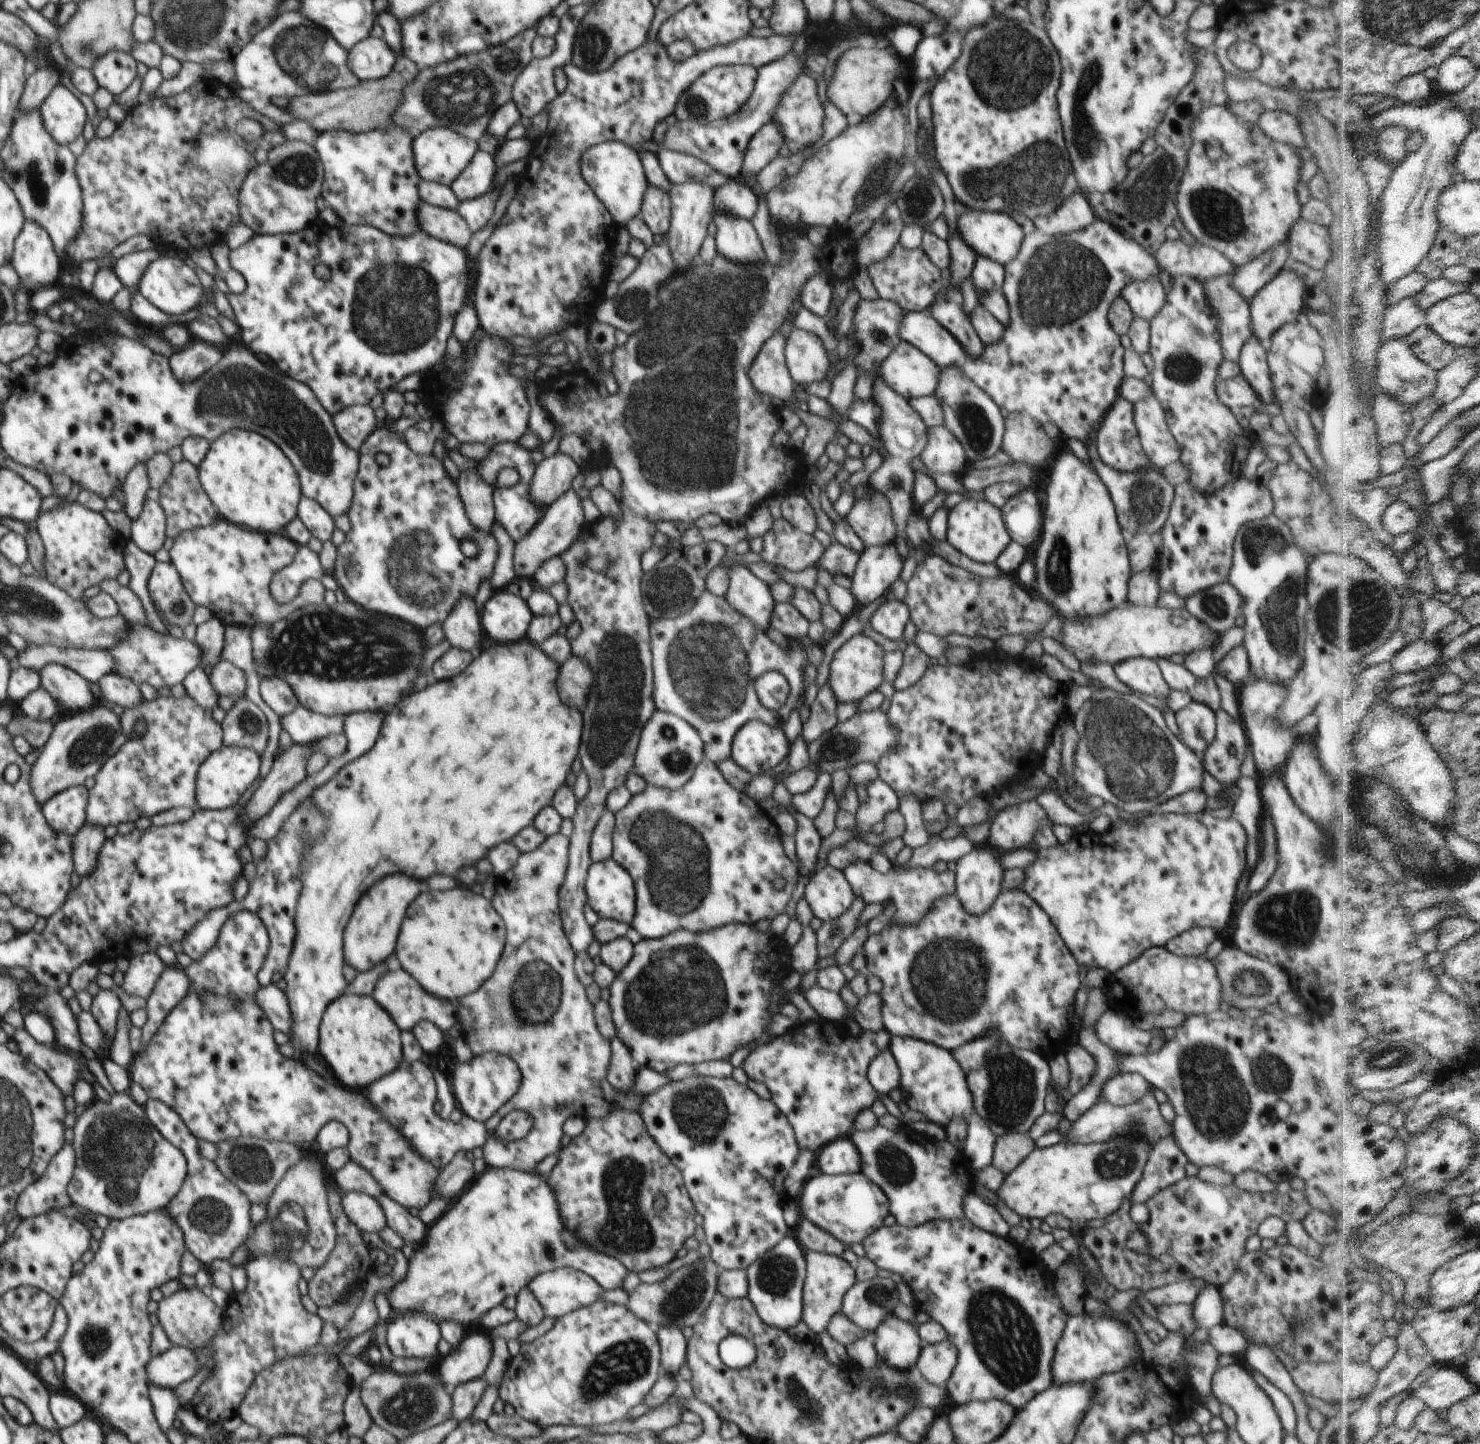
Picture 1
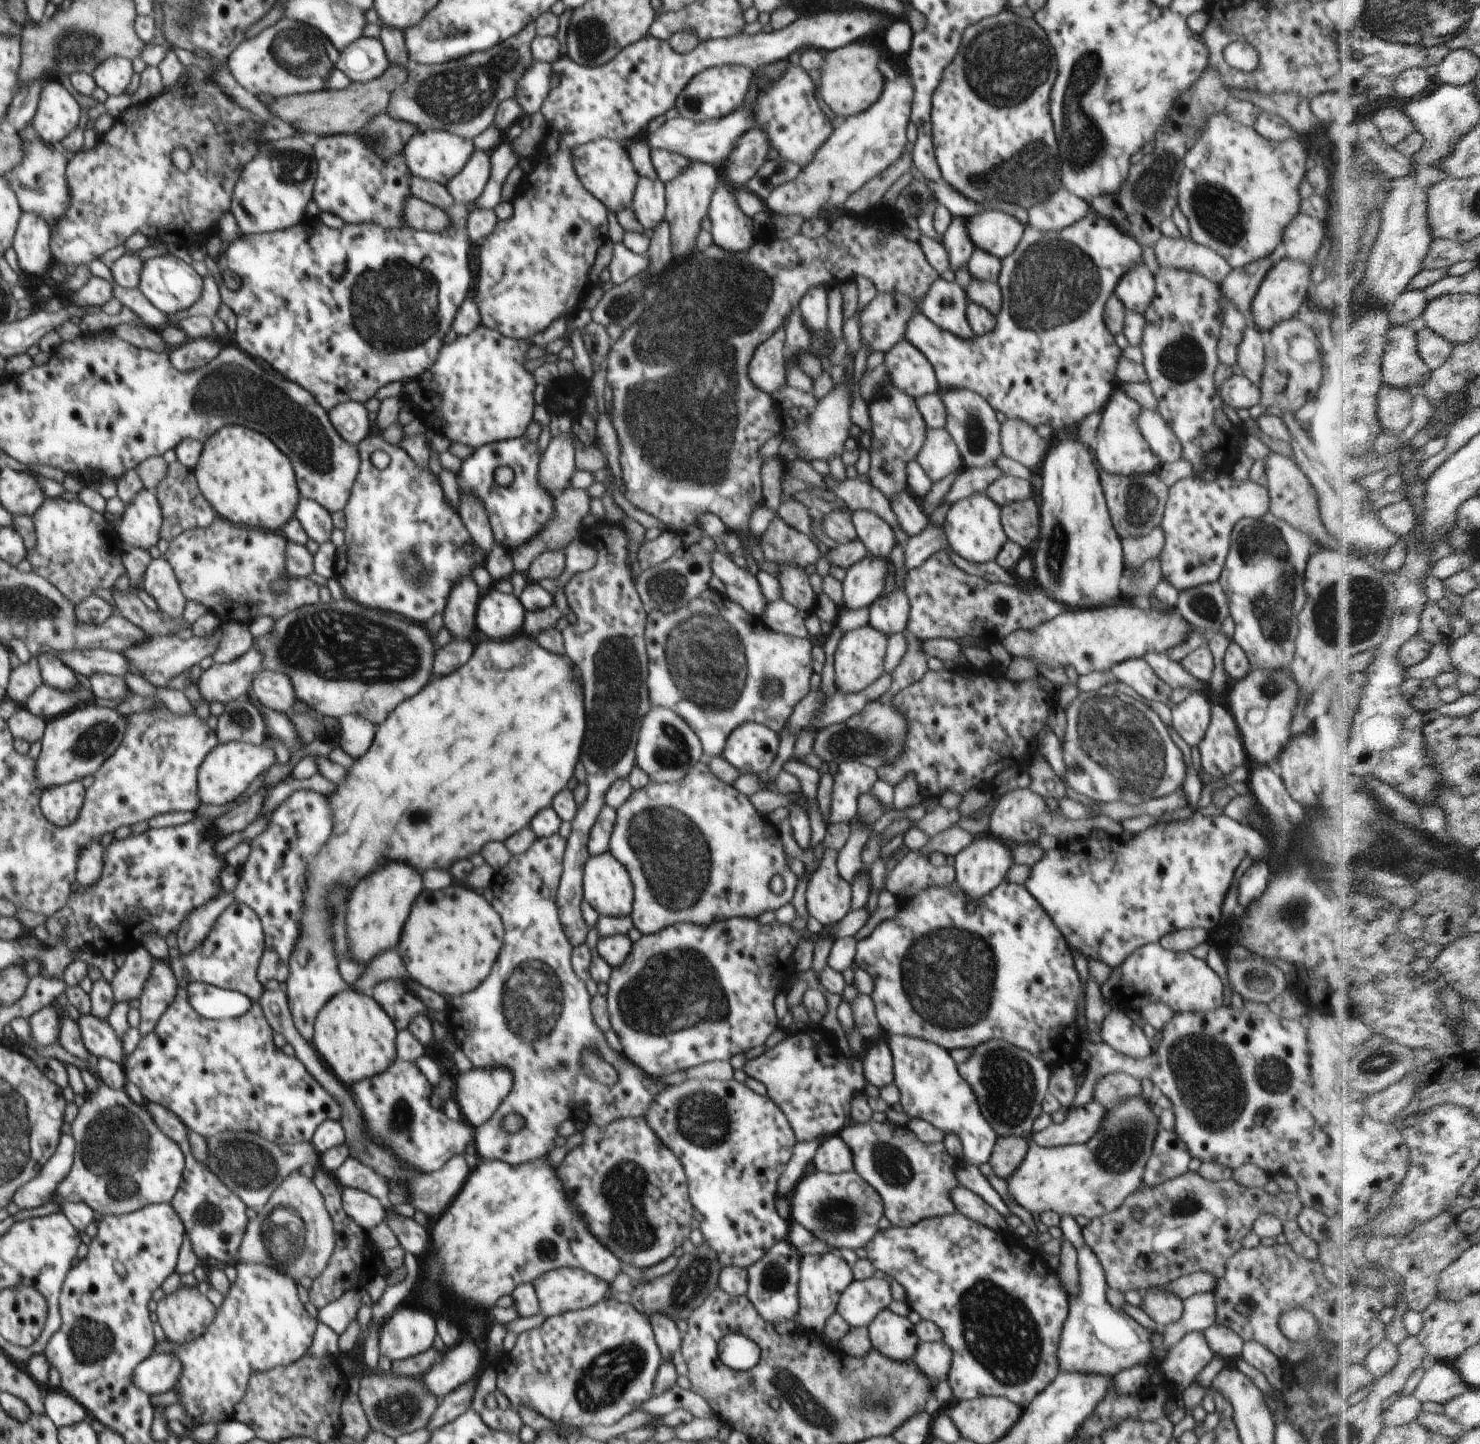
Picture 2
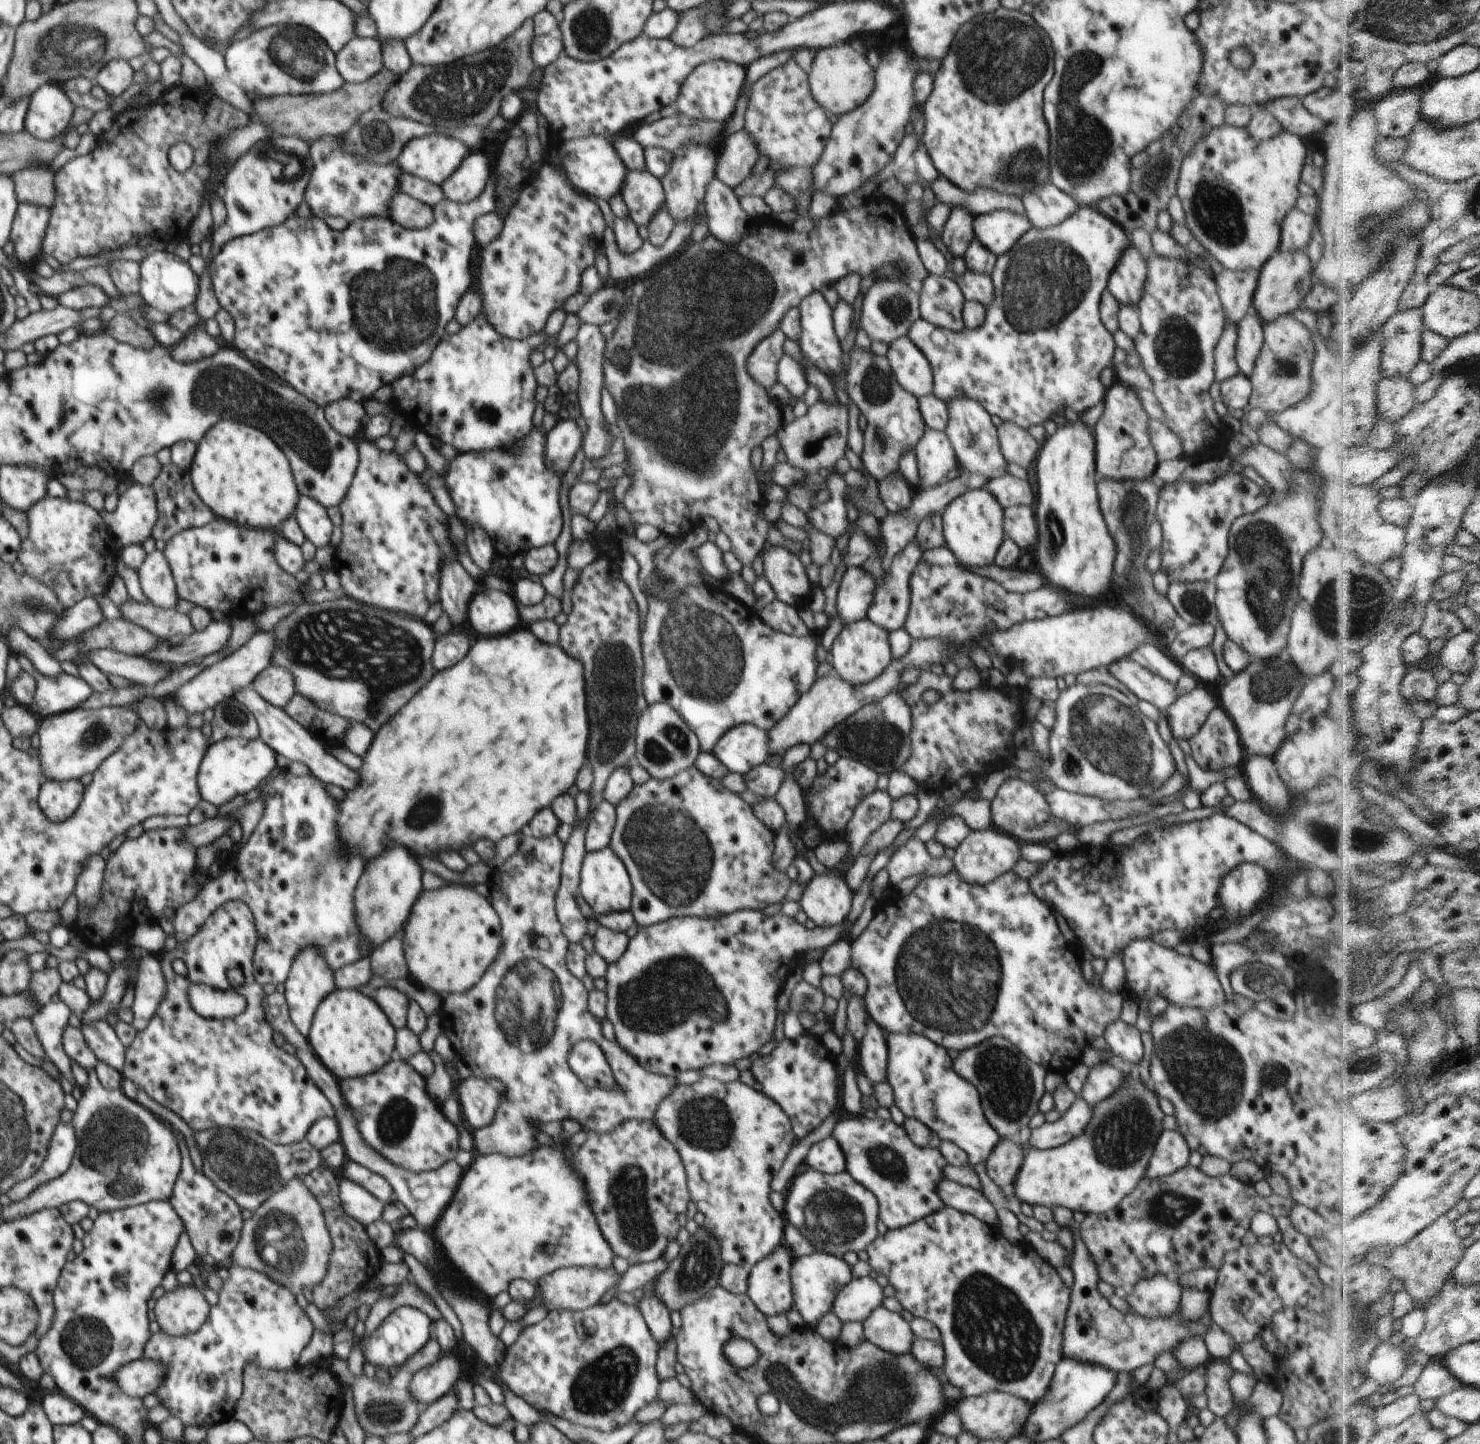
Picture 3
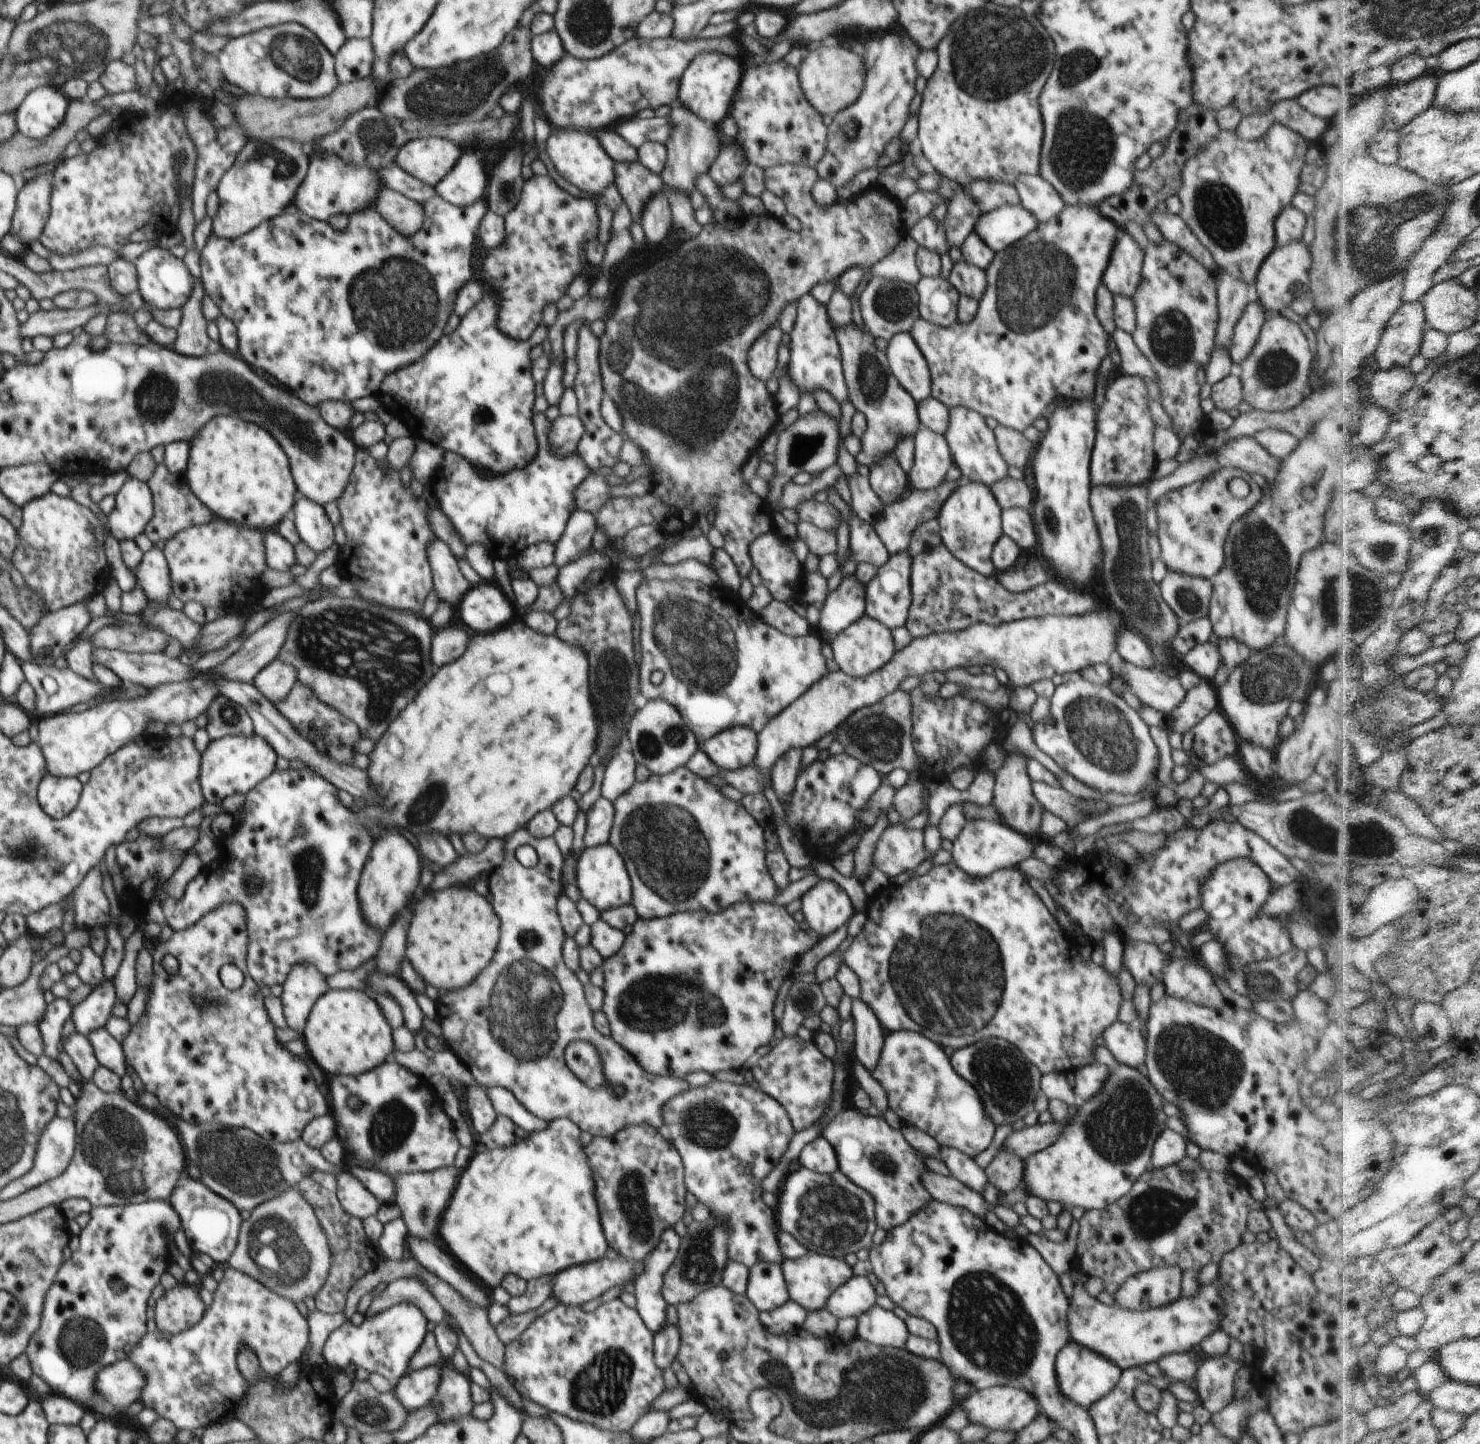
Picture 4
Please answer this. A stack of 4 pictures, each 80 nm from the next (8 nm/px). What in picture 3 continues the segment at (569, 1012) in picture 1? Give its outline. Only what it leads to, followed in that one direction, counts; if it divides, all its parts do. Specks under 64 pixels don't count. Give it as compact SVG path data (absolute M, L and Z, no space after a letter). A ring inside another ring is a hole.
M525 832L519 849L495 870L488 882L491 905L501 920L503 941L500 950L494 962L472 988L466 992L444 995L441 1002L438 1015L456 1056L470 1066L475 1077L500 1079L505 1084L505 1097L499 1102L493 1121L484 1128L472 1130L473 1146L481 1155L498 1153L505 1157L521 1157L535 1151L539 1148L535 1122L574 1119L585 1131L605 1133L630 1119L652 1121L660 1101L678 1085L675 1077L648 1072L617 1042L609 1041L602 1034L601 1024L589 1011L589 992L567 967L566 955L570 942L562 932L555 909L564 847L565 844L556 833L547 837L534 837ZM510 1014L520 1014L520 1020L510 1024ZM586 1039L598 1043L605 1054L615 1078L615 1085L611 1089L586 1086L570 1069L567 1060L571 1048Z

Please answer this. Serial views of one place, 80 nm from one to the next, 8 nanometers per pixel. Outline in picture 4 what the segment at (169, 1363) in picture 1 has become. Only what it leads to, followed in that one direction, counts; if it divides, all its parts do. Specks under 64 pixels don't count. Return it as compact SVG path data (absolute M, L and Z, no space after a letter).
M118 1360L96 1374L96 1392L119 1411L138 1401L144 1386L144 1372L136 1364L130 1364L130 1360Z

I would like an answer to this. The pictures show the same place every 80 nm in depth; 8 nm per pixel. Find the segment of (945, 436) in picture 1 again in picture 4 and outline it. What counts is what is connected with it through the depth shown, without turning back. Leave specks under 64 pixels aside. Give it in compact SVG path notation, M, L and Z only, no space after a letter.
M921 425L913 435L913 444L914 464L907 475L912 490L938 488L954 465L945 436Z

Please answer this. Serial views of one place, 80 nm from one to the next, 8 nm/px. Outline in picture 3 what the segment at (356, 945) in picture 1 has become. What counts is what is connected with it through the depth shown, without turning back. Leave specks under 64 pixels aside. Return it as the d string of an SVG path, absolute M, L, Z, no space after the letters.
M404 848L386 849L366 864L354 892L354 916L366 943L376 948L402 932L413 904L423 891L422 871L417 858Z

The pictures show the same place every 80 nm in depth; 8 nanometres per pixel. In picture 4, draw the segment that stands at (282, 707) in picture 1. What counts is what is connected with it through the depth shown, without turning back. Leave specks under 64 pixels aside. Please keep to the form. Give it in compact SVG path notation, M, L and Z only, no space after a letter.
M282 660L270 662L254 678L253 686L273 704L282 702L297 683L296 668Z

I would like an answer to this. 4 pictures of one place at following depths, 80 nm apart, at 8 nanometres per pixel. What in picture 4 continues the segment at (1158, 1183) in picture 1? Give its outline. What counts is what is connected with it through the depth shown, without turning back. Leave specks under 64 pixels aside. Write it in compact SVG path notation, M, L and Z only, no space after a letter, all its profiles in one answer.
M1165 1129L1156 1140L1153 1147L1151 1166L1166 1168L1174 1162L1180 1162L1186 1154L1187 1141L1174 1130Z

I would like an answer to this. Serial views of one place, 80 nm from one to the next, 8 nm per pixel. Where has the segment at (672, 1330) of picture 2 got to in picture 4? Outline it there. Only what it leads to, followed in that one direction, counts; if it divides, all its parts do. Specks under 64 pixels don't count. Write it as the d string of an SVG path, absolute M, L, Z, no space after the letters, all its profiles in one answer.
M666 1228L660 1236L658 1246L648 1254L644 1260L643 1272L634 1280L635 1293L637 1304L635 1310L640 1314L640 1318L646 1327L654 1334L662 1330L662 1326L667 1324L666 1320L666 1300L662 1296L662 1286L664 1284L664 1274L668 1271L670 1266L674 1264L674 1260L678 1256L678 1251L681 1250L684 1241L678 1236L674 1228Z

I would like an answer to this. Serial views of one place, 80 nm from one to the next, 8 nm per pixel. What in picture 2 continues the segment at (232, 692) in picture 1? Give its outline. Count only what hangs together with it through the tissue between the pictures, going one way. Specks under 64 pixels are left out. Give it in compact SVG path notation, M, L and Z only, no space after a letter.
M252 647L244 656L231 663L214 663L202 673L198 688L208 702L227 703L248 695L253 678L262 670L263 656Z

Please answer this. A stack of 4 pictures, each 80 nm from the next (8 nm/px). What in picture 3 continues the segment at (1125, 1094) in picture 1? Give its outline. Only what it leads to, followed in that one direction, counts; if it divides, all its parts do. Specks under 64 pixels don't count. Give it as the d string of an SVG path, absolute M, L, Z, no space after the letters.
M1110 1065L1094 1066L1088 1075L1080 1096L1092 1106L1112 1096L1124 1083L1125 1074Z

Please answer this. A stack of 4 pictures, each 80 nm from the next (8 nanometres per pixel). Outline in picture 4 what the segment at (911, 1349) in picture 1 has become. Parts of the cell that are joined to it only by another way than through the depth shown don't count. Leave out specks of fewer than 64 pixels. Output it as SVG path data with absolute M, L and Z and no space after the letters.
M878 1305L858 1316L856 1336L880 1347L905 1348L908 1330L893 1311Z

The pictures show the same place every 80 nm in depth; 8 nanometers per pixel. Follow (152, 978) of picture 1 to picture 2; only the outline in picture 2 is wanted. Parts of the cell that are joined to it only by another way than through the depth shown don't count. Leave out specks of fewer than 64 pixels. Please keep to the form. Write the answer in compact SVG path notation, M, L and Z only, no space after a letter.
M142 946L134 948L126 955L123 966L118 968L111 983L115 1004L139 998L156 960Z

